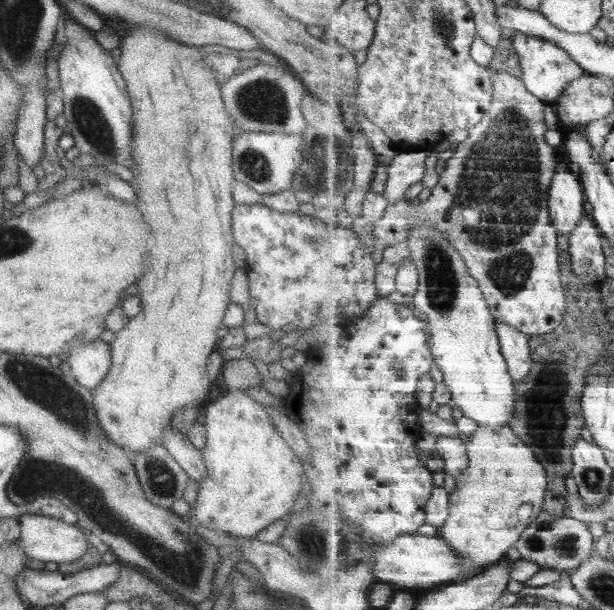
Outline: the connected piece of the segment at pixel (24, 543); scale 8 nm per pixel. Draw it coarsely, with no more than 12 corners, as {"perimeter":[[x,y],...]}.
{"perimeter":[[18,515],[20,550],[37,561],[71,563],[88,548],[77,525]]}

